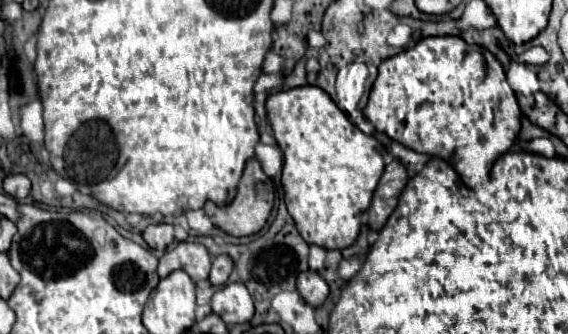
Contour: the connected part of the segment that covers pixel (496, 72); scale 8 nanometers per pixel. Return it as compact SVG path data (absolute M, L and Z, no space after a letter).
M456 35L426 37L420 39L412 49L384 59L378 67L378 77L372 85L364 115L376 127L376 131L386 133L404 147L448 161L468 189L480 187L488 181L494 161L504 155L518 137L522 117L516 95L508 85L506 73L498 59L488 49L480 45L468 45Z

